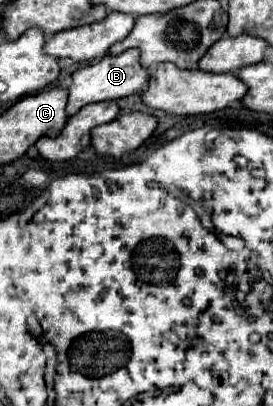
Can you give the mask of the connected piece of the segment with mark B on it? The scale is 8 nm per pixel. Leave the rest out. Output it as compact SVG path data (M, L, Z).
M138 49L124 51L122 55L106 55L98 63L82 67L72 75L72 85L68 89L70 97L68 97L66 111L68 111L68 115L74 115L84 105L98 103L98 101L108 101L108 99L122 99L122 97L128 97L132 93L144 91L146 85L148 85L148 79L150 79L150 73L148 73L148 69L142 67Z

